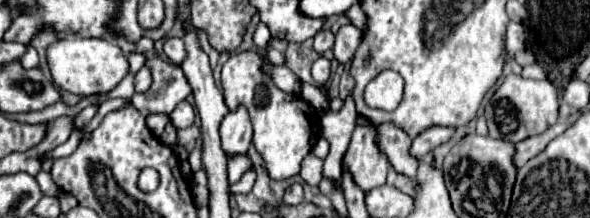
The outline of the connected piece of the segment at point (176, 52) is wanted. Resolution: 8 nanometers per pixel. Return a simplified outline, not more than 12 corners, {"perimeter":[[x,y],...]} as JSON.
{"perimeter":[[165,38],[165,54],[171,62],[185,60],[185,44],[179,38]]}

